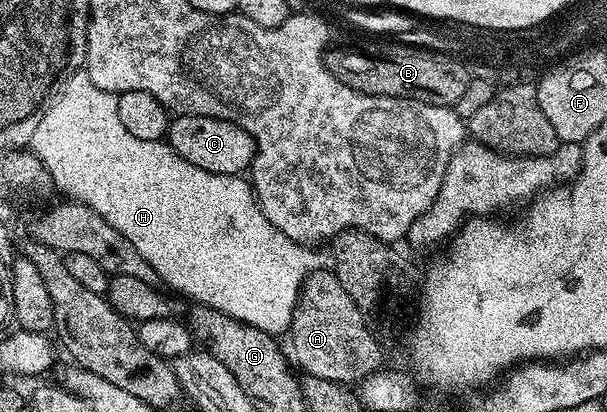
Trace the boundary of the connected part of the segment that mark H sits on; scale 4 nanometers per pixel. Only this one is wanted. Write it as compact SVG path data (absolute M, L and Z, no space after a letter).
M80 69L66 76L61 90L56 94L51 106L47 108L45 117L41 117L37 129L33 129L33 137L29 144L31 154L36 155L50 173L52 184L56 188L60 187L67 194L64 196L68 200L84 203L89 205L89 209L101 213L101 217L105 217L105 221L109 221L109 225L113 225L113 229L117 229L117 233L121 233L121 237L125 237L129 241L129 245L133 245L133 249L137 249L137 253L141 253L141 257L145 257L145 261L149 261L149 265L153 265L160 280L164 284L167 282L173 290L195 299L191 301L196 304L217 309L245 325L253 325L270 335L279 337L282 336L282 332L283 334L288 332L305 278L312 270L311 265L322 263L322 257L313 252L316 250L285 237L267 220L265 213L259 207L259 200L255 198L255 188L243 175L222 175L221 173L209 173L205 169L197 169L197 165L189 165L189 161L181 158L176 151L167 146L166 142L141 141L141 137L133 137L133 133L129 133L129 129L125 129L125 125L121 125L121 113L117 113L118 104L119 100L112 92L97 89L97 85L93 85L86 70Z

